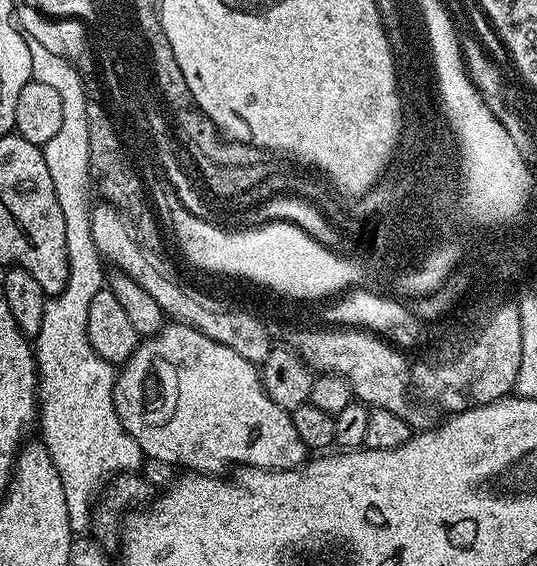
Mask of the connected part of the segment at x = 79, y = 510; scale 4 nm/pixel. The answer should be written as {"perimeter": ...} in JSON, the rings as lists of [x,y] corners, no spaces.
{"perimeter":[[[25,35],[27,41],[27,49],[31,49],[31,69],[33,70],[33,78],[43,81],[47,85],[51,85],[51,89],[55,89],[55,93],[59,93],[59,105],[63,108],[63,122],[59,125],[59,133],[55,133],[55,137],[51,137],[51,141],[47,141],[43,145],[45,160],[47,161],[47,170],[51,172],[51,181],[55,185],[55,198],[59,201],[59,210],[63,212],[63,226],[67,229],[67,261],[69,262],[69,272],[67,273],[67,285],[63,285],[63,289],[58,295],[46,298],[45,308],[43,309],[43,325],[39,325],[39,333],[35,336],[35,354],[37,356],[37,394],[39,396],[39,427],[41,423],[40,442],[44,443],[47,453],[51,453],[51,461],[55,461],[55,469],[59,469],[59,481],[63,481],[63,497],[67,497],[67,517],[71,521],[74,532],[83,533],[89,531],[89,521],[93,514],[93,505],[97,502],[103,488],[108,484],[114,475],[120,475],[122,471],[136,472],[140,468],[143,460],[141,447],[135,441],[135,437],[131,437],[131,433],[127,433],[127,429],[123,429],[123,425],[117,416],[115,409],[115,401],[113,400],[113,386],[117,383],[118,372],[115,370],[114,364],[103,361],[103,357],[99,357],[99,353],[95,353],[95,349],[91,349],[91,341],[87,337],[87,312],[91,307],[91,300],[95,297],[95,293],[99,293],[107,283],[107,267],[103,262],[99,249],[95,245],[95,237],[91,233],[91,213],[93,212],[93,204],[95,197],[89,193],[91,191],[91,176],[89,173],[88,158],[90,150],[88,148],[88,129],[87,129],[87,99],[84,91],[84,78],[82,73],[76,71],[74,64],[68,59],[59,57],[55,53],[51,53],[46,47],[37,40],[36,37]]]}

